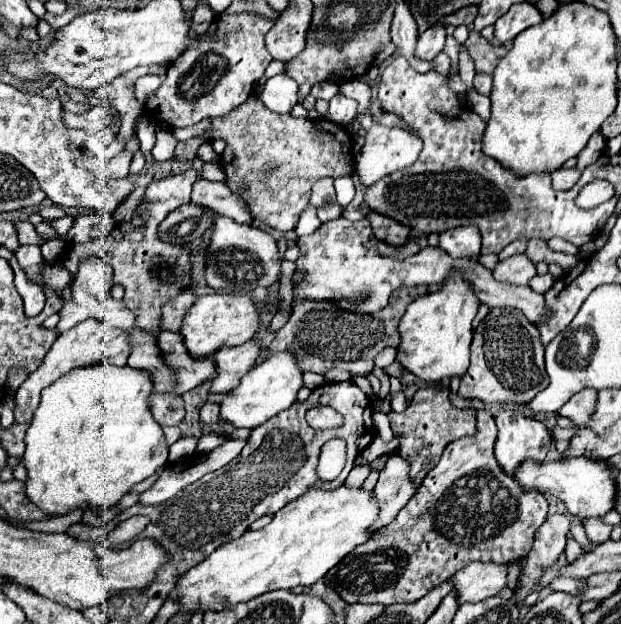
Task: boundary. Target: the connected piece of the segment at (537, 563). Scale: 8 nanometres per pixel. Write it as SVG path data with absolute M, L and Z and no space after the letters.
M554 514L548 516L546 522L540 526L540 530L534 536L534 546L528 554L526 568L520 576L514 602L526 598L536 582L542 578L542 572L546 566L554 564L558 556L562 554L566 546L566 534L570 528L570 516L568 514Z

